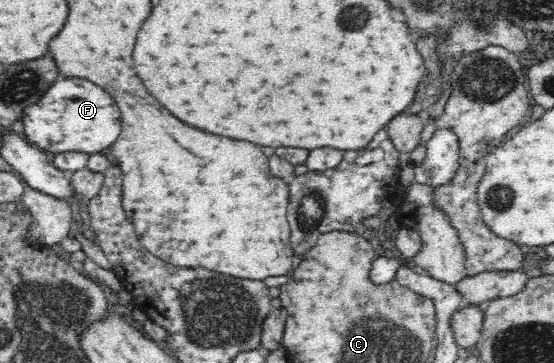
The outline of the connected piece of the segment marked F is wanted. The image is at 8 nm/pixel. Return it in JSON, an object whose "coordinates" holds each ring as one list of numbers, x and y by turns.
{"coordinates":[[66,76,54,81,38,103,24,109,21,120,24,138,50,155,72,150,88,155,107,153,121,134,120,111,114,99,98,85,78,77]]}

